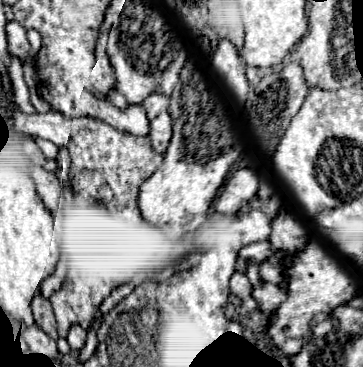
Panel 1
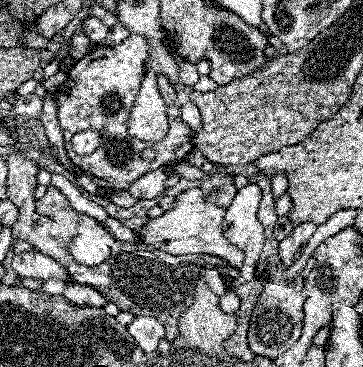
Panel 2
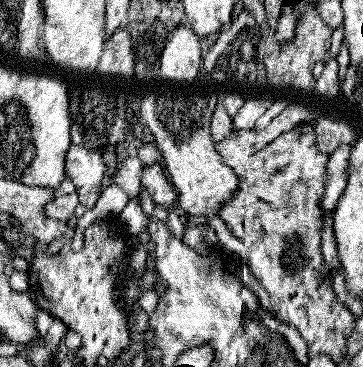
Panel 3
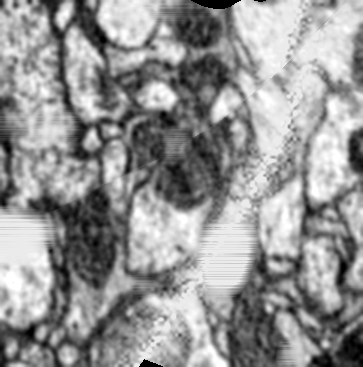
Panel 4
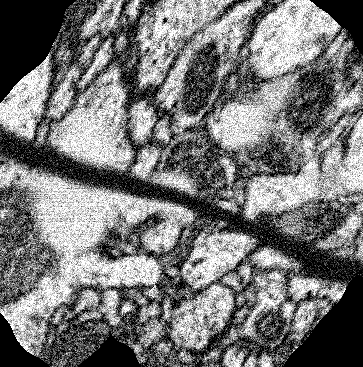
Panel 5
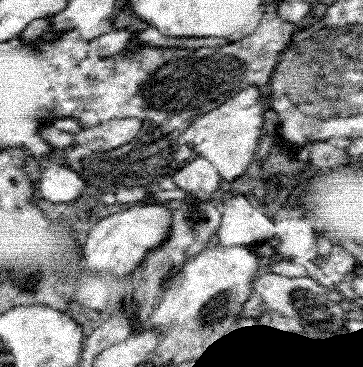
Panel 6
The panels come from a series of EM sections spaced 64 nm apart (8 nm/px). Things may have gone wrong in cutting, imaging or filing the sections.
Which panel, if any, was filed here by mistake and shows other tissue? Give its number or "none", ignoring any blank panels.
2

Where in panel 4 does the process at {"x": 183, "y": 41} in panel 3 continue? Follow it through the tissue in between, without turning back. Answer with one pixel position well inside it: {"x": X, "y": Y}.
{"x": 157, "y": 95}

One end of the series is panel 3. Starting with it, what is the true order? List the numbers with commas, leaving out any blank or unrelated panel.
3, 1, 5, 4, 6

